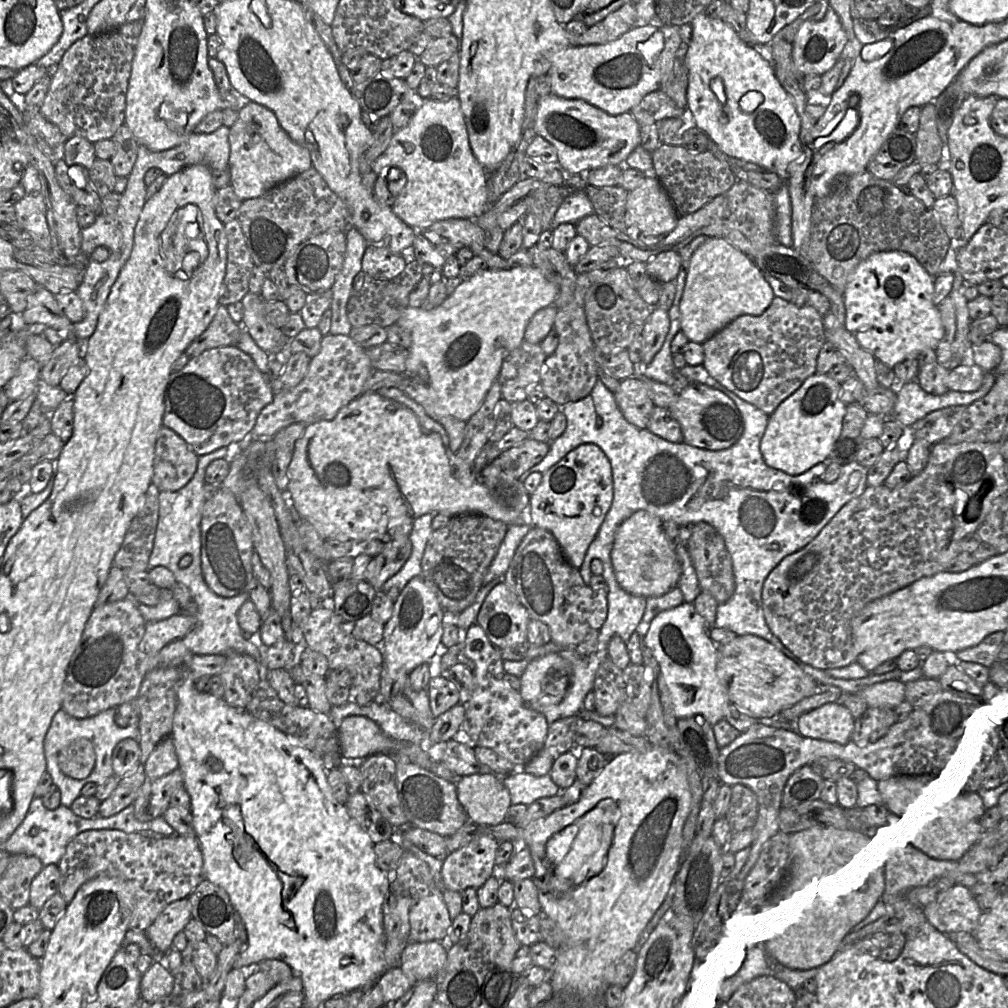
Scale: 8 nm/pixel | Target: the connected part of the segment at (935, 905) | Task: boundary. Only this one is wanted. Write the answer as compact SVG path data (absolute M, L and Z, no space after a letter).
M957 883L941 891L933 902L922 909L926 919L944 934L972 934L983 912L970 889Z

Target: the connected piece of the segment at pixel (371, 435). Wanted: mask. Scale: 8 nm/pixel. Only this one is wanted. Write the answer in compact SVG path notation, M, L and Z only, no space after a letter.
M378 392L363 393L349 404L339 410L332 420L322 420L309 424L302 436L296 441L293 457L288 467L289 483L285 492L289 502L299 513L302 519L309 522L323 539L335 539L339 541L363 542L371 535L387 533L389 527L399 519L416 519L427 513L443 513L450 517L462 514L481 514L494 520L502 521L506 525L516 523L529 524L529 510L523 513L510 510L502 506L492 496L487 486L481 482L475 482L472 486L461 484L454 476L454 470L450 463L448 449L443 444L441 436L424 428L418 417L405 405L388 399Z

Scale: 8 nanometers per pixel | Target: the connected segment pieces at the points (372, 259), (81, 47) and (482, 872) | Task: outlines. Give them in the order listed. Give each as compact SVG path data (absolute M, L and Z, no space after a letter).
M368 245L361 270L375 279L390 280L398 276L407 262L402 254L395 254L383 245Z
M139 19L134 22L125 22L108 32L97 35L87 34L73 43L56 65L52 72L48 92L39 111L45 119L56 125L67 139L79 136L91 143L102 139L112 139L124 123L129 77L142 27L143 19Z
M482 835L445 857L442 870L445 887L459 893L481 888L496 875L499 844L493 837Z

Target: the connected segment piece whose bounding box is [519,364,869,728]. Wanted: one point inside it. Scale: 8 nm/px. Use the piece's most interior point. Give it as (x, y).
(764, 514)

